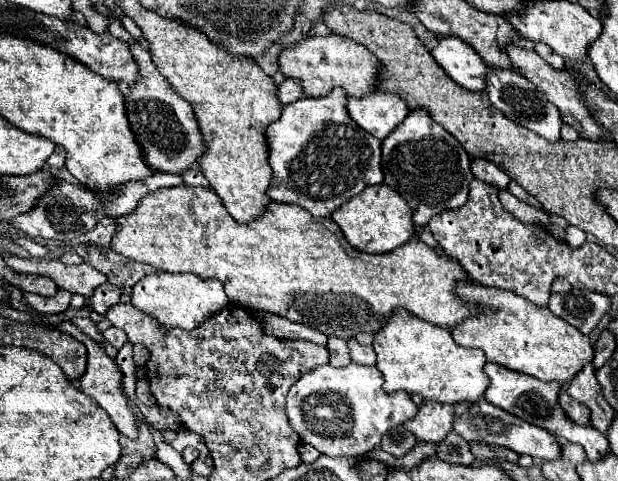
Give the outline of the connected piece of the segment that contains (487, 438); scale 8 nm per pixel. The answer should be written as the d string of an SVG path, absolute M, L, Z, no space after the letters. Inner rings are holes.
M479 400L479 404L469 406L469 410L455 420L453 430L459 436L463 436L467 442L477 440L477 442L493 444L493 446L505 446L505 448L515 450L517 454L529 454L529 456L541 458L545 462L561 458L561 444L551 432L545 432L545 428L533 426L533 424L529 424L529 422L525 422L505 410L499 410L497 406L489 404L487 400Z

